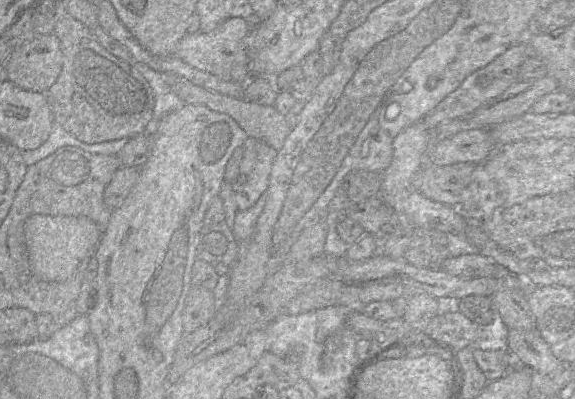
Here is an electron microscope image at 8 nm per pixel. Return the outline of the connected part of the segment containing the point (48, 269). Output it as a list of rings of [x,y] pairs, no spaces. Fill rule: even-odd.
[[[42,214],[32,215],[25,221],[24,235],[32,272],[49,282],[69,280],[85,257],[94,256],[101,238],[98,226],[87,217]]]

